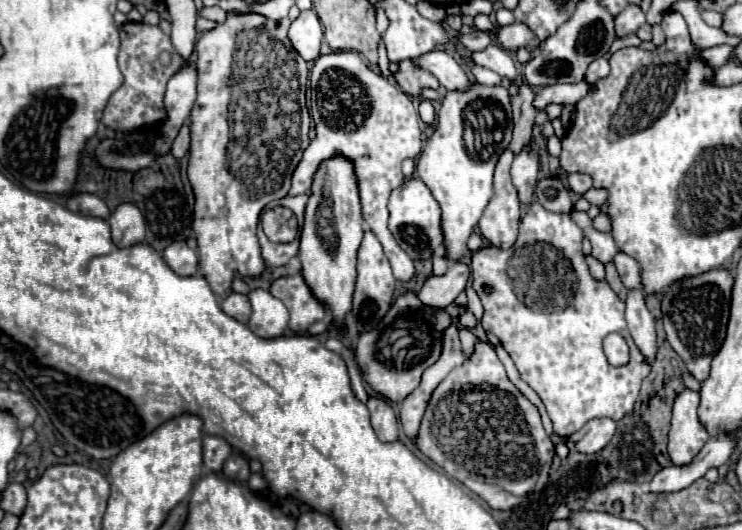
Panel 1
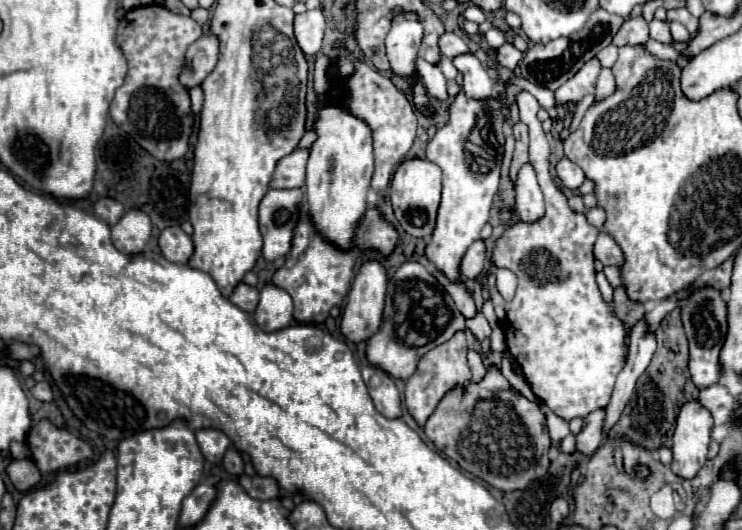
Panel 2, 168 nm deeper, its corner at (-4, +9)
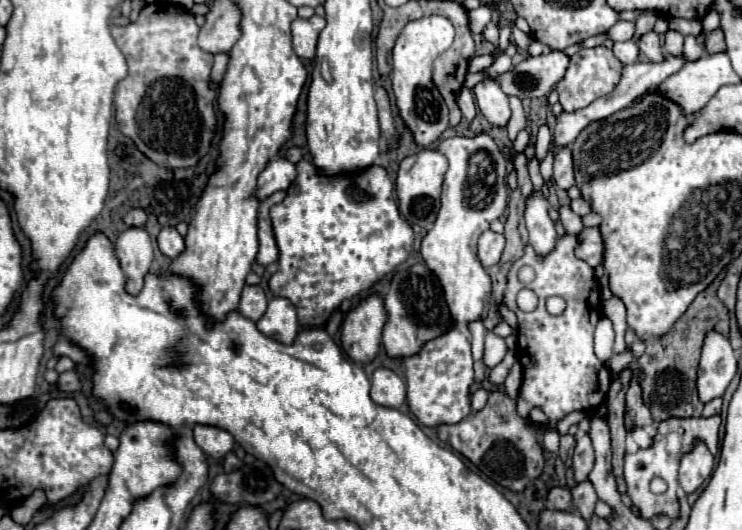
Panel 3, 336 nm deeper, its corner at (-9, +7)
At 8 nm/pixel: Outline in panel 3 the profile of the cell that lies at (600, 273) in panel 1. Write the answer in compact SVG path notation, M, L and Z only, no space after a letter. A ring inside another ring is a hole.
M602 315L594 333L594 353L598 355L598 359L606 363L612 357L612 347L614 347L612 321L606 315Z

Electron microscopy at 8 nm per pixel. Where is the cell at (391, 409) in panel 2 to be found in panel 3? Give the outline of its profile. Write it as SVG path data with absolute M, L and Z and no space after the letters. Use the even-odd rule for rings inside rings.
M380 367L372 375L370 397L378 405L400 409L406 401L406 385L394 371Z

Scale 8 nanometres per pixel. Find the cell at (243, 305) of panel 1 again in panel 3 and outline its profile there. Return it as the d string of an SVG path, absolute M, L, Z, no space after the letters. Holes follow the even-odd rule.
M246 285L242 291L242 299L240 299L240 313L252 321L258 321L264 311L266 311L266 295L262 291L260 285Z

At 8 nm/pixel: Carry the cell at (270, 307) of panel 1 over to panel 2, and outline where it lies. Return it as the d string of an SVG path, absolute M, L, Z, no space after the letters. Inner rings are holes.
M265 285L253 317L259 329L265 329L265 333L285 329L293 323L293 301L289 293L285 293L285 289L277 289L275 285Z

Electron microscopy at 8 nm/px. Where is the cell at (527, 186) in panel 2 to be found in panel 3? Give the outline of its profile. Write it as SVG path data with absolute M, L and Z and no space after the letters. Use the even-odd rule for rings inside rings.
M532 193L526 207L526 227L530 233L530 245L534 247L538 257L546 257L556 243L554 223L548 215L548 201L542 193Z

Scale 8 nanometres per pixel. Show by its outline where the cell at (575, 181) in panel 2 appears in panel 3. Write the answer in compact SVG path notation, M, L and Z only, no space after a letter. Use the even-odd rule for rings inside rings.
M562 147L554 155L554 183L560 189L570 189L574 185L574 169L572 169L570 147Z

